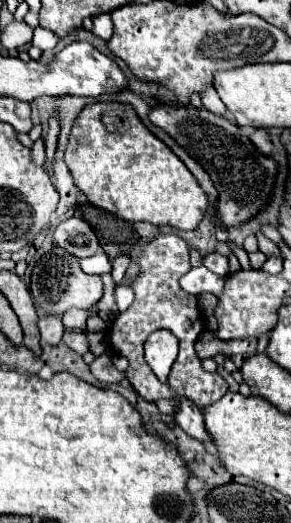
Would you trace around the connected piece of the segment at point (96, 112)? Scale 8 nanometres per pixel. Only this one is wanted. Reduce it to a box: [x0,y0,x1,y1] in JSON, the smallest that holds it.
[65,101,207,231]

